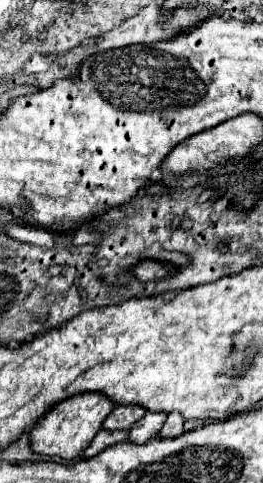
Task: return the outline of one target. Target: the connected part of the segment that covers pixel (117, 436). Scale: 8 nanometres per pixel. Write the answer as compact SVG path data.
M102 429L98 435L96 435L96 439L94 439L94 443L90 443L90 447L82 453L82 457L94 457L94 455L98 455L100 451L104 451L106 447L110 447L110 445L116 445L116 443L122 443L122 441L128 441L128 433L126 431L108 431L108 429Z

